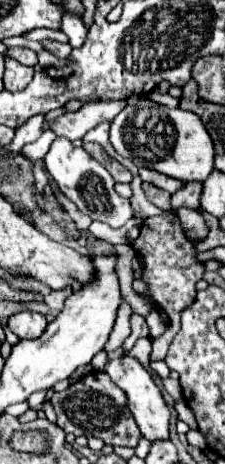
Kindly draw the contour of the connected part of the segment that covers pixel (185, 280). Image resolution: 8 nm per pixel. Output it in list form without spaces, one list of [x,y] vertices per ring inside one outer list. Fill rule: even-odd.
[[[148,217],[142,223],[140,229],[140,237],[134,241],[134,251],[144,259],[146,267],[144,267],[144,283],[148,285],[150,291],[150,299],[164,309],[164,313],[168,315],[168,327],[166,333],[152,339],[152,361],[164,359],[166,351],[174,339],[174,335],[178,333],[178,315],[184,307],[190,307],[190,303],[196,297],[196,283],[202,279],[204,275],[204,263],[196,257],[196,249],[194,245],[184,237],[180,223],[168,223],[164,217]]]

